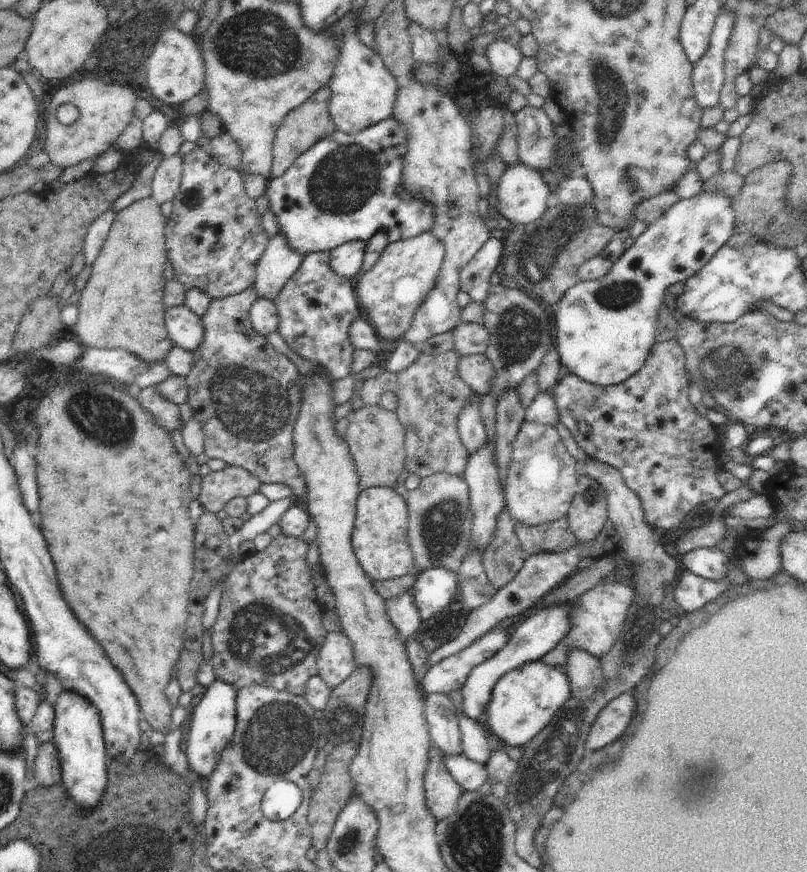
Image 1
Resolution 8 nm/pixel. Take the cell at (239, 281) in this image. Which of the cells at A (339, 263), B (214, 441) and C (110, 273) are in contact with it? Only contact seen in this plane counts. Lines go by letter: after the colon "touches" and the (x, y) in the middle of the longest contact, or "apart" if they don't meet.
A: apart
B: touches (232, 294)
C: touches (164, 242)

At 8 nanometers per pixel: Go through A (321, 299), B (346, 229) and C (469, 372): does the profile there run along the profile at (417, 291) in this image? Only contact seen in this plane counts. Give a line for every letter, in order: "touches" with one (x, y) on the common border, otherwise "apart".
A: touches (356, 299)
B: touches (409, 237)
C: apart

